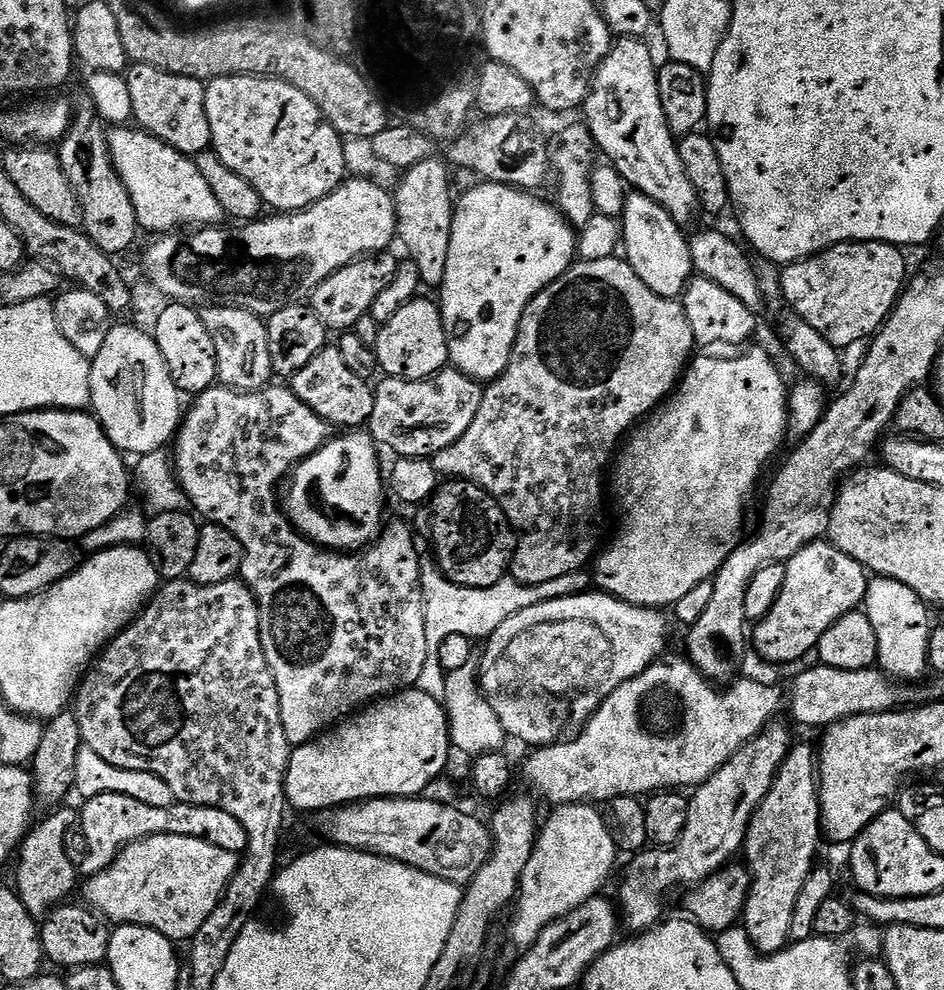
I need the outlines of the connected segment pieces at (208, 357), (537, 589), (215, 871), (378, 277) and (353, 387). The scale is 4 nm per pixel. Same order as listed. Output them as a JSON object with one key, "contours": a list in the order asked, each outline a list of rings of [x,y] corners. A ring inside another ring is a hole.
{"contours":[[[[175,302],[165,305],[156,316],[156,345],[162,350],[162,358],[166,358],[166,370],[170,370],[170,378],[174,378],[177,390],[181,394],[188,395],[189,392],[189,397],[195,398],[217,383],[218,354],[214,350],[214,338],[210,338],[206,322],[202,322],[193,305]]],[[[425,567],[420,573],[420,585],[424,591],[426,642],[429,653],[432,654],[429,654],[422,666],[419,688],[426,694],[430,694],[430,698],[443,701],[446,694],[446,674],[434,654],[438,646],[442,646],[443,640],[450,638],[450,634],[462,634],[474,642],[483,641],[492,636],[494,630],[498,630],[502,622],[506,622],[506,618],[514,618],[518,610],[526,610],[526,606],[538,606],[538,602],[546,602],[559,596],[573,596],[575,592],[581,591],[580,578],[582,578],[580,572],[571,572],[562,574],[562,578],[554,582],[541,584],[523,584],[517,580],[505,578],[489,588],[463,588],[447,580],[439,568]]],[[[158,834],[126,845],[106,870],[87,877],[82,884],[82,900],[113,925],[146,926],[167,940],[188,942],[224,897],[240,863],[237,853],[210,846],[202,838]]],[[[385,250],[371,256],[362,256],[359,260],[351,260],[346,266],[334,270],[334,274],[330,274],[330,278],[326,278],[326,282],[322,282],[311,294],[310,306],[314,314],[318,314],[329,333],[353,331],[358,318],[369,315],[378,294],[390,286],[400,263],[392,250]]],[[[326,346],[298,370],[290,378],[290,387],[295,396],[300,398],[314,412],[318,418],[322,418],[329,426],[340,427],[340,430],[360,430],[365,427],[374,414],[374,388],[371,383],[358,374],[354,374],[346,367],[346,361],[342,358],[339,347]]]]}

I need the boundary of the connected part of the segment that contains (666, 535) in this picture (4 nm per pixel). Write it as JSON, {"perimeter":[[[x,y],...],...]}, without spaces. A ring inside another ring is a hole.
{"perimeter":[[[751,348],[744,350],[749,350],[749,352],[742,353],[737,360],[715,360],[714,357],[708,356],[712,354],[697,355],[689,363],[684,375],[680,377],[680,383],[677,384],[675,392],[623,441],[614,460],[614,471],[610,476],[610,488],[611,491],[612,488],[616,491],[616,504],[620,507],[620,529],[617,530],[616,537],[609,542],[608,549],[605,552],[603,549],[595,557],[594,568],[596,564],[597,572],[595,587],[599,591],[616,596],[619,600],[625,600],[627,604],[637,604],[640,608],[664,610],[667,609],[667,604],[668,607],[676,605],[678,598],[682,598],[690,590],[694,590],[694,586],[712,580],[717,570],[724,564],[724,559],[730,551],[729,545],[741,535],[739,532],[740,523],[744,520],[744,503],[747,502],[748,495],[755,490],[756,483],[759,482],[760,475],[763,474],[764,467],[768,464],[768,459],[779,450],[780,443],[784,440],[784,432],[786,436],[789,431],[789,389],[786,384],[784,388],[784,380],[780,377],[775,362],[762,349]]]}

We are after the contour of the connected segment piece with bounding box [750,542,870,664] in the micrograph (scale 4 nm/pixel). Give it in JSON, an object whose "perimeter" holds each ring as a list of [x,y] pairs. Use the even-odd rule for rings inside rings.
{"perimeter":[[[817,542],[808,544],[798,554],[794,554],[786,561],[786,582],[782,584],[782,590],[770,610],[751,629],[750,644],[756,647],[756,652],[764,660],[772,664],[792,664],[795,660],[803,658],[807,652],[811,653],[816,644],[846,614],[857,611],[863,605],[868,594],[868,582],[870,576],[863,566],[854,558],[842,554],[831,542]]]}

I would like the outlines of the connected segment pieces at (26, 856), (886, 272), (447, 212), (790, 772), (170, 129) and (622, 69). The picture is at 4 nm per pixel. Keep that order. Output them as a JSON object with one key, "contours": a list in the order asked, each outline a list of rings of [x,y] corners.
{"contours":[[[[60,806],[52,812],[44,821],[33,823],[28,829],[24,843],[18,849],[20,861],[16,864],[16,881],[14,887],[20,896],[20,901],[26,906],[26,910],[37,918],[43,917],[53,908],[65,903],[72,891],[78,888],[78,868],[68,857],[68,835],[74,832],[78,824],[78,816],[71,812],[68,806]]],[[[877,240],[835,244],[816,256],[787,265],[780,273],[780,291],[787,307],[800,316],[826,342],[845,350],[879,332],[909,279],[908,264],[899,247]]],[[[433,158],[418,162],[401,175],[404,177],[401,178],[400,185],[394,188],[398,244],[408,251],[407,259],[412,260],[414,266],[418,266],[421,285],[432,290],[439,289],[446,278],[446,258],[450,258],[454,211],[452,184],[448,181],[449,165],[441,160]]],[[[797,743],[780,767],[766,798],[752,815],[742,849],[743,859],[752,874],[752,885],[742,913],[742,927],[761,957],[781,952],[792,940],[790,925],[794,923],[794,906],[798,903],[802,882],[806,882],[817,863],[820,840],[822,801],[818,752],[813,745],[811,748],[808,744]]],[[[133,63],[127,69],[132,120],[154,138],[174,146],[184,156],[195,157],[212,147],[210,118],[206,118],[206,84],[203,80],[170,74],[149,64]]],[[[620,38],[612,45],[603,62],[596,67],[592,75],[592,89],[584,99],[582,105],[583,119],[592,137],[596,139],[597,149],[606,155],[607,163],[618,170],[618,174],[629,189],[639,195],[650,198],[674,218],[674,222],[681,226],[695,218],[700,208],[700,198],[696,188],[686,174],[686,166],[680,157],[677,137],[672,135],[670,126],[666,122],[666,114],[662,110],[662,98],[658,94],[658,64],[652,61],[652,52],[644,45],[640,38]]]]}

